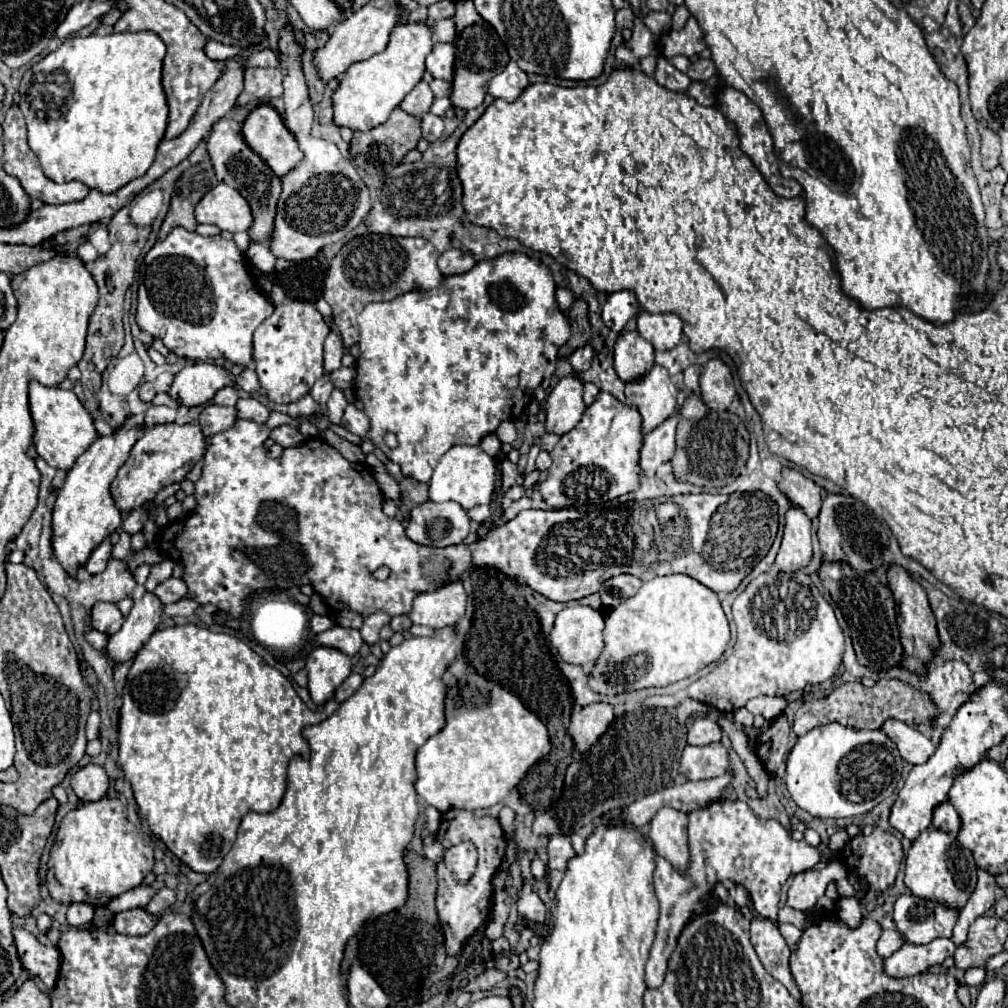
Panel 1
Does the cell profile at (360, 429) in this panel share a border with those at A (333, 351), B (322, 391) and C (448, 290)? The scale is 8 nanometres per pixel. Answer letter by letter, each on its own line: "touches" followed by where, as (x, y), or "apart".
A: apart
B: apart
C: touches (368, 423)

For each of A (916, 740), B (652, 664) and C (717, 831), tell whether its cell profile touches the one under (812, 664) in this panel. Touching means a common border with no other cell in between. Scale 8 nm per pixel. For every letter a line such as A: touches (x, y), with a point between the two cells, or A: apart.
A: apart
B: touches (718, 660)
C: apart

